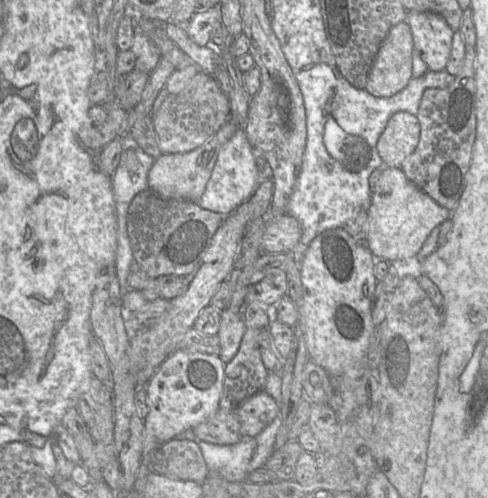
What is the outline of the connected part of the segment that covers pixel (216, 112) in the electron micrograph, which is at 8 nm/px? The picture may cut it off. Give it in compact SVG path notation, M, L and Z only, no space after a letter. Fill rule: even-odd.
M203 70L178 94L169 94L151 119L162 154L185 153L206 143L230 118L230 101L214 77Z

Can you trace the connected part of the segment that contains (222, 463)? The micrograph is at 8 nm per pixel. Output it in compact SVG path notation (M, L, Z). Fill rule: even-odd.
M278 415L262 432L256 436L244 436L232 445L216 445L200 440L192 431L185 430L174 439L191 440L195 442L203 455L210 476L219 476L229 482L247 481L248 475L265 464L274 451L276 435L281 426L281 417Z

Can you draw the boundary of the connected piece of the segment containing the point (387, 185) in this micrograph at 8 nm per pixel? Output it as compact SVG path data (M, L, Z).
M383 166L368 210L367 248L376 259L409 262L416 259L431 231L451 217L451 211L414 184L401 168Z

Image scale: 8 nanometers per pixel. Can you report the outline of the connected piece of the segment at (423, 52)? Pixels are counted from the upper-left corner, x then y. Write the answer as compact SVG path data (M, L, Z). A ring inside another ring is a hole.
M408 11L414 49L426 63L429 71L446 70L454 31L445 19L432 12Z

